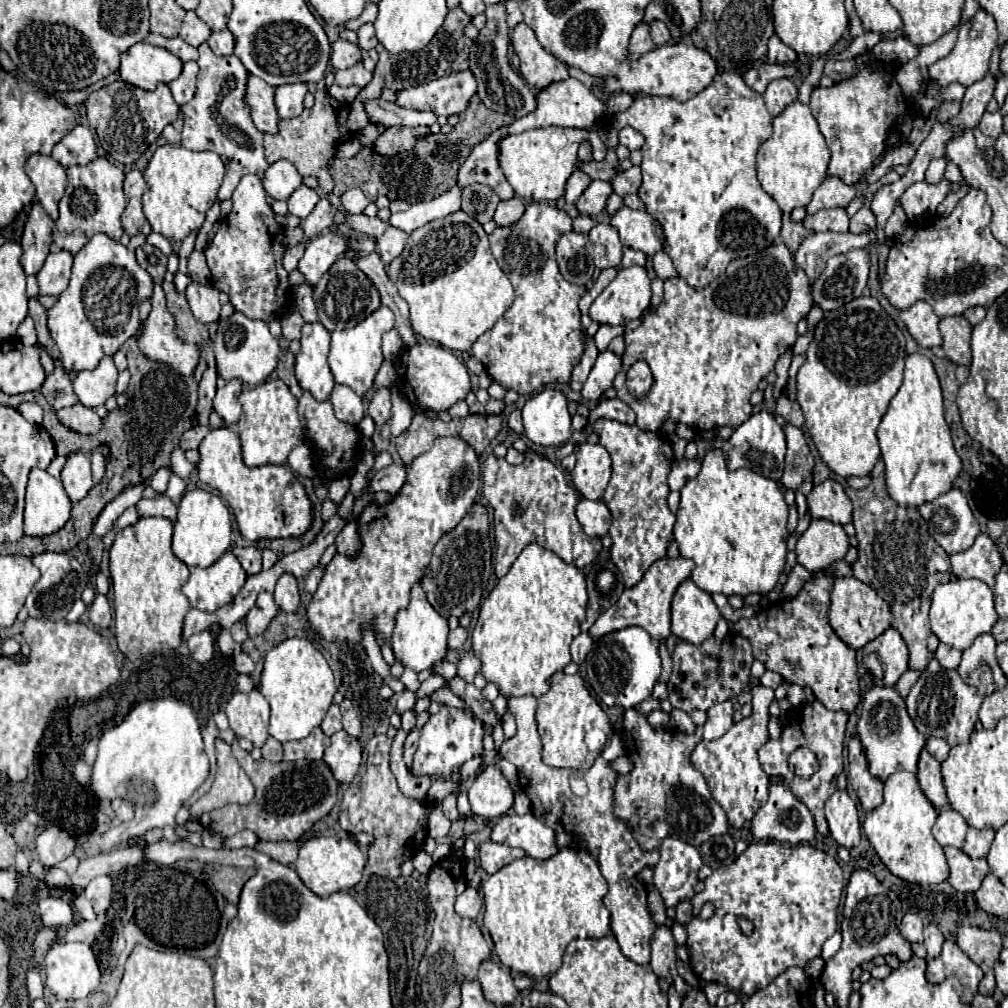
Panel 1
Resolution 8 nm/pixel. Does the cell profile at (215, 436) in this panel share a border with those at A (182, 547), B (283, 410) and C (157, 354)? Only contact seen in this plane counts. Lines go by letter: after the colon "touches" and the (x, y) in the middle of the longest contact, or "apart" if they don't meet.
A: touches (224, 502)
B: touches (242, 455)
C: apart

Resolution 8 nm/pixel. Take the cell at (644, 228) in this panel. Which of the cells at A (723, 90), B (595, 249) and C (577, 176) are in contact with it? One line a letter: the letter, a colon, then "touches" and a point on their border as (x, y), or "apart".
A: touches (660, 224)
B: touches (617, 233)
C: apart

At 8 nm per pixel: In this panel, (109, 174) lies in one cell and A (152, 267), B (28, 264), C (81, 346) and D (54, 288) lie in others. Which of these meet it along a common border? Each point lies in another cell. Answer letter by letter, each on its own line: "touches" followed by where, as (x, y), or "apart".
A: apart
B: touches (52, 232)
C: touches (93, 236)
D: touches (67, 251)

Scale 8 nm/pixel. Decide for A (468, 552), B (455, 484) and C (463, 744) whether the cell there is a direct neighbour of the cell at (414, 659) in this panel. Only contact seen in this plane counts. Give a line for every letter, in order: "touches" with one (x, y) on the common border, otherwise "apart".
A: touches (430, 603)
B: touches (400, 609)
C: apart

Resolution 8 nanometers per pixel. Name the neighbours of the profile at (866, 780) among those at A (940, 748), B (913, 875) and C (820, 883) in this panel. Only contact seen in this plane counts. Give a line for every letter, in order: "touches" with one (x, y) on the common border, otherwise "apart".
A: apart
B: touches (882, 798)
C: apart

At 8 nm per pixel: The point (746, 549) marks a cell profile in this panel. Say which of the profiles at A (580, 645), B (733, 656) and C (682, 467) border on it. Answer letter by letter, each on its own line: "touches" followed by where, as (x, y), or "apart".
A: apart
B: apart
C: touches (692, 477)

